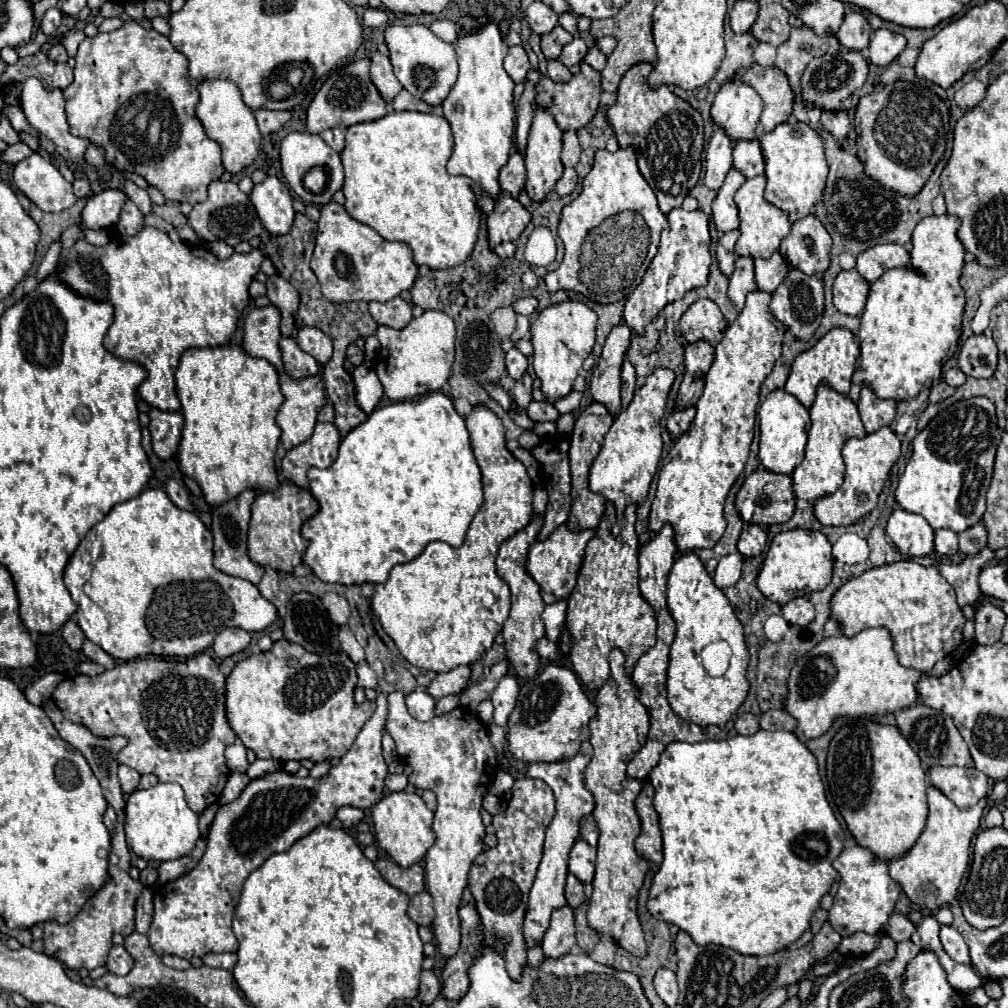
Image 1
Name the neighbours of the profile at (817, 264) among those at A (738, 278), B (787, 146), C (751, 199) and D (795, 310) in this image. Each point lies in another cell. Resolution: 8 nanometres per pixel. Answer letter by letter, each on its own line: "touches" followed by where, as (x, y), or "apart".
A: apart
B: touches (802, 218)
C: touches (784, 236)
D: touches (804, 273)

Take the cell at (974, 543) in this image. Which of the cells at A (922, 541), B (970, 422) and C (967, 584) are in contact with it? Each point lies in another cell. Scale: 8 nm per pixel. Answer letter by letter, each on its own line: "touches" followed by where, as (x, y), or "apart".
A: apart
B: touches (969, 527)
C: touches (977, 553)

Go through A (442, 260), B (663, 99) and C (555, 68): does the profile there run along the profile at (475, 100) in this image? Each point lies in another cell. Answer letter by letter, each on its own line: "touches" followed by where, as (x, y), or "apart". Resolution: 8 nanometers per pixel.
A: touches (450, 156)
B: apart
C: apart

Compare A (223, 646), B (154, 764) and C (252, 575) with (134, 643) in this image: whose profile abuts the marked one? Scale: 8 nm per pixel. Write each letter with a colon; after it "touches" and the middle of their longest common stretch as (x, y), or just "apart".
A: touches (231, 627)
B: touches (162, 657)
C: touches (223, 571)

